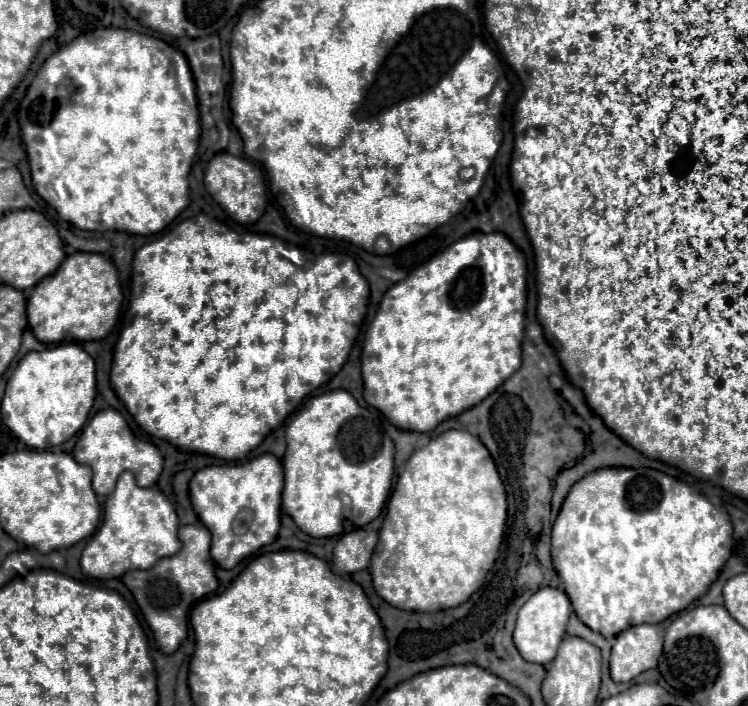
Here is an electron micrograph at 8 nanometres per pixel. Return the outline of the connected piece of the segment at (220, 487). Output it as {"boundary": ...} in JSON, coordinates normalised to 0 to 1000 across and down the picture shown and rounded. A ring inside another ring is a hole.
{"boundary":[[[365,643],[344,646],[328,657],[269,663],[253,683],[261,725],[282,754],[282,790],[295,805],[314,805],[333,785],[362,771],[373,754],[378,669]]]}

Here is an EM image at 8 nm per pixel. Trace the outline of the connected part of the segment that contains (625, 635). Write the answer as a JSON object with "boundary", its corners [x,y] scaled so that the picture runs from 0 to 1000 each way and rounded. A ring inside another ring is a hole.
{"boundary":[[[857,884],[830,895],[817,924],[817,960],[841,966],[862,949],[878,946],[886,924],[886,884]]]}

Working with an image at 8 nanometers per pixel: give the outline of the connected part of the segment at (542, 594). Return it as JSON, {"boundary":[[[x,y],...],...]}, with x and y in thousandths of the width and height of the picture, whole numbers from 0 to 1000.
{"boundary":[[[723,833],[718,836],[705,853],[702,858],[694,864],[691,873],[691,887],[686,895],[686,909],[694,921],[694,926],[705,935],[705,938],[715,938],[715,941],[734,941],[739,935],[739,929],[745,926],[745,915],[755,901],[755,887],[761,881],[763,873],[763,853],[758,847],[758,841],[747,833]]]}

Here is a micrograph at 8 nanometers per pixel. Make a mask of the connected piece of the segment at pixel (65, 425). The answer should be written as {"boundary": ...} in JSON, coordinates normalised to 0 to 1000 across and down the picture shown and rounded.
{"boundary":[[[83,486],[60,493],[57,499],[39,499],[9,541],[1,569],[4,598],[39,635],[60,637],[79,632],[106,612],[118,596],[126,572],[128,518],[124,507],[104,486]]]}

